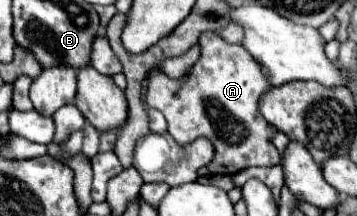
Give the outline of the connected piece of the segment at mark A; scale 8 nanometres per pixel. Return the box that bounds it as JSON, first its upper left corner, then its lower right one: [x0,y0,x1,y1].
[148,32,280,176]

